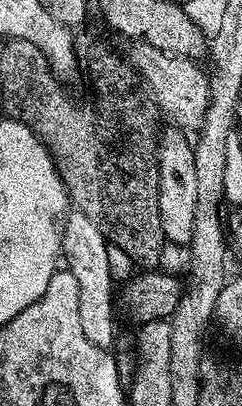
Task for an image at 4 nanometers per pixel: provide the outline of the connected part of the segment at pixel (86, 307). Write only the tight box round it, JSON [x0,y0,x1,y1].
[60,209,116,348]

